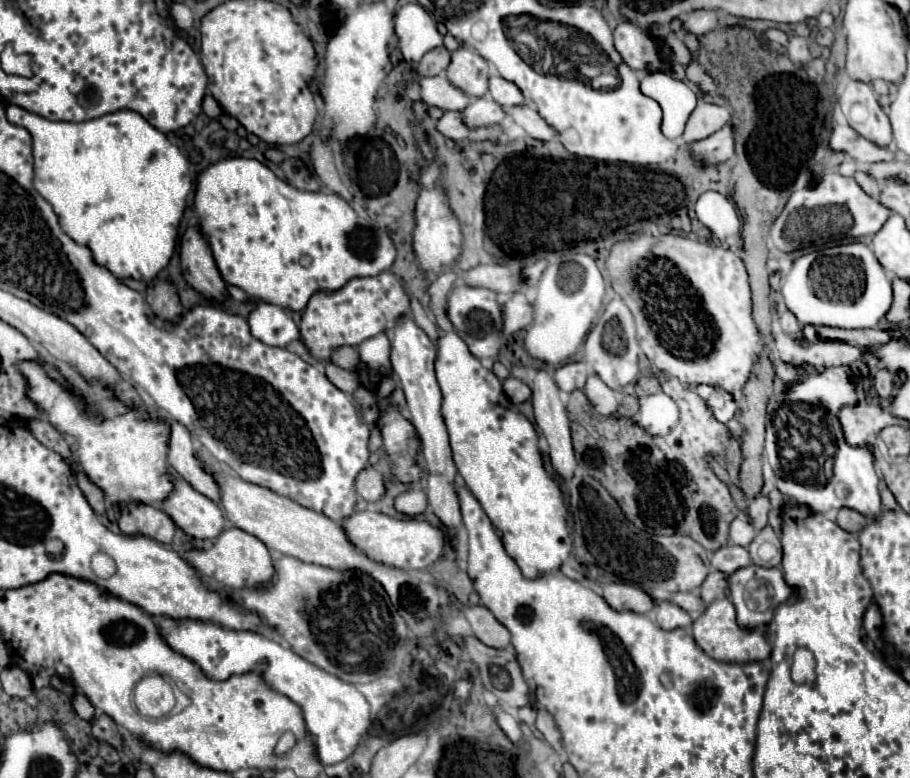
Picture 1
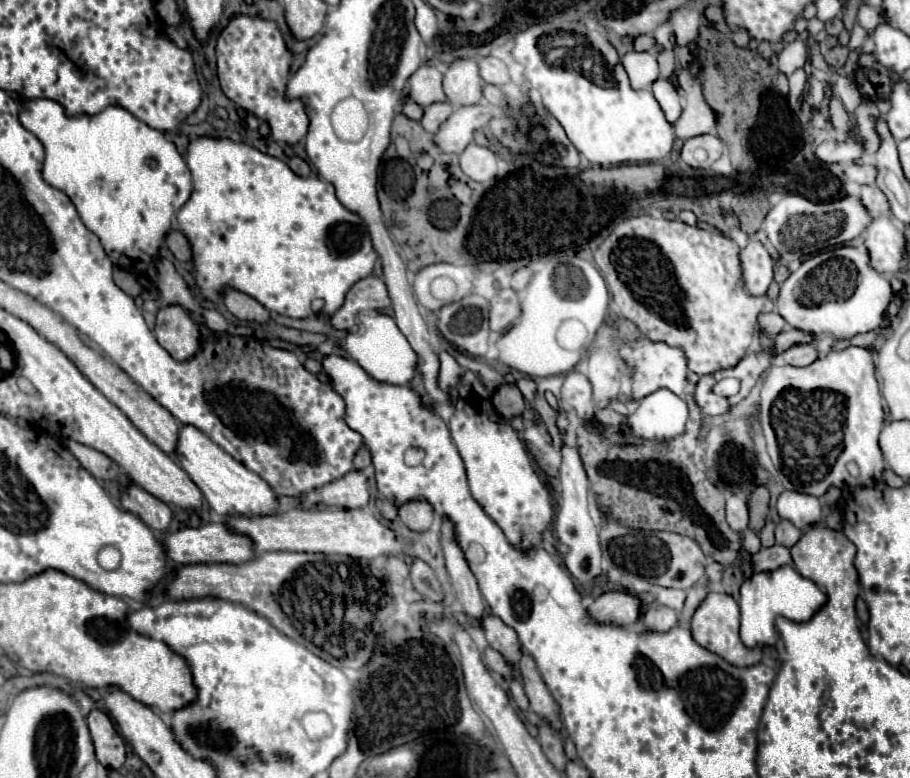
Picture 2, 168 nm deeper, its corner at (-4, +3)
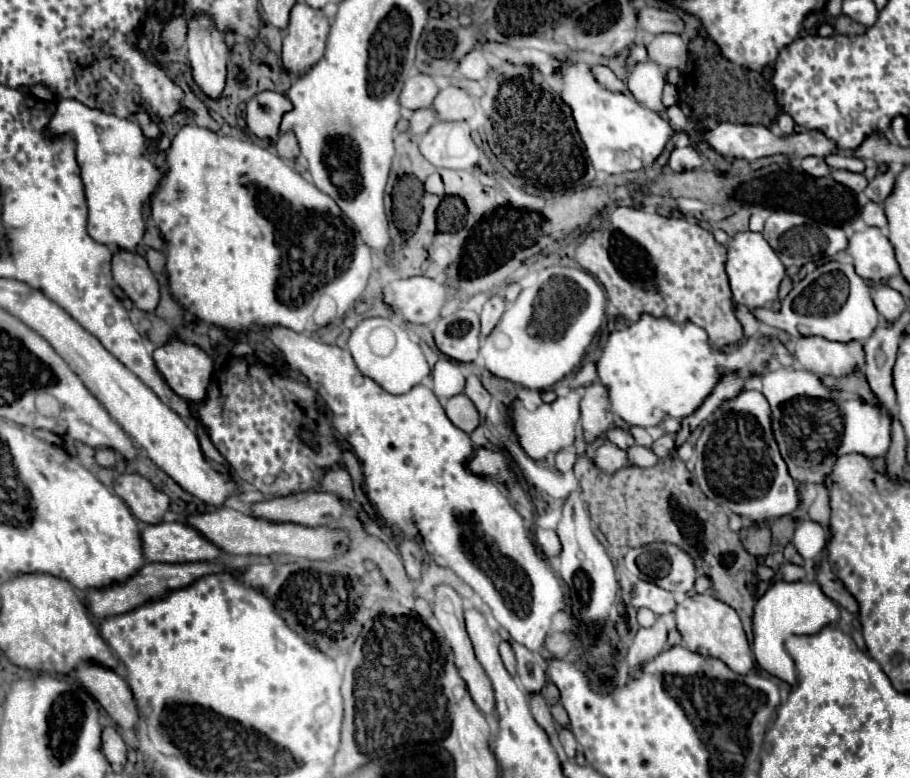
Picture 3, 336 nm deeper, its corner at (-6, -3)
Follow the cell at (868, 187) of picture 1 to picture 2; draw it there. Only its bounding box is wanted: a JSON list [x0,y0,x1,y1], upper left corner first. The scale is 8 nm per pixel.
[859,185,889,215]

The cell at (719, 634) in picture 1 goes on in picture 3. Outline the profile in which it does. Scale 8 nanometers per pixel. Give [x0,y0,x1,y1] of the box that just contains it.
[673,593,753,675]

